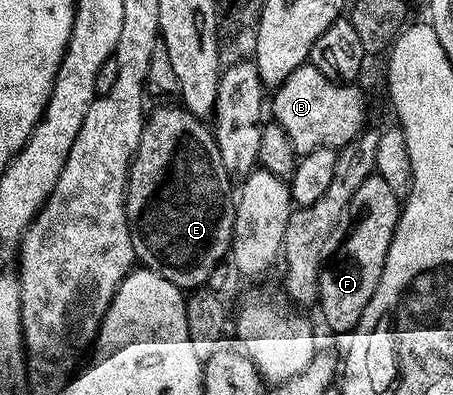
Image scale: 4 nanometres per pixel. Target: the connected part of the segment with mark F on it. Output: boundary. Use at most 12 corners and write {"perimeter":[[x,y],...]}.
{"perimeter":[[375,175],[352,196],[320,313],[351,334],[382,279],[401,198]]}

